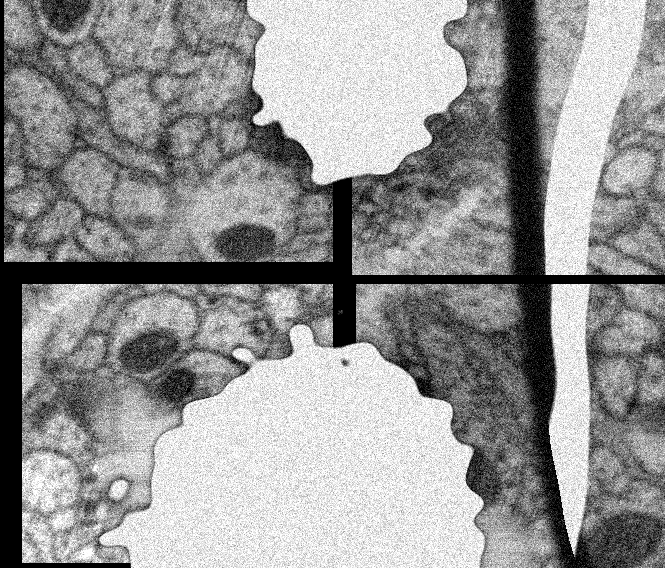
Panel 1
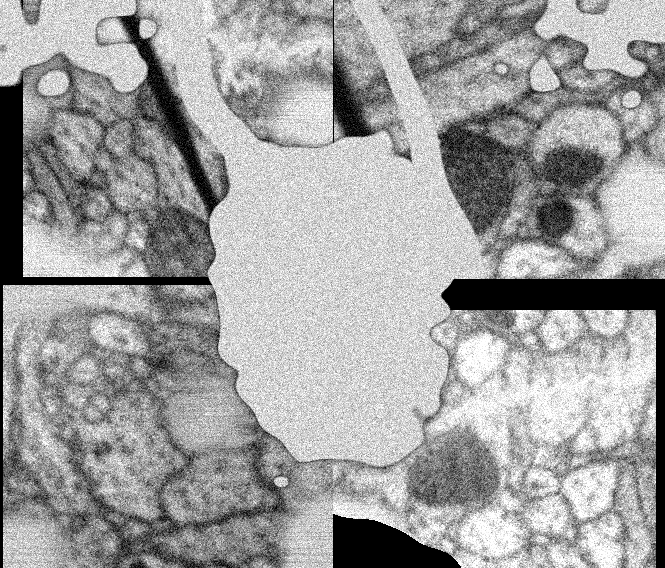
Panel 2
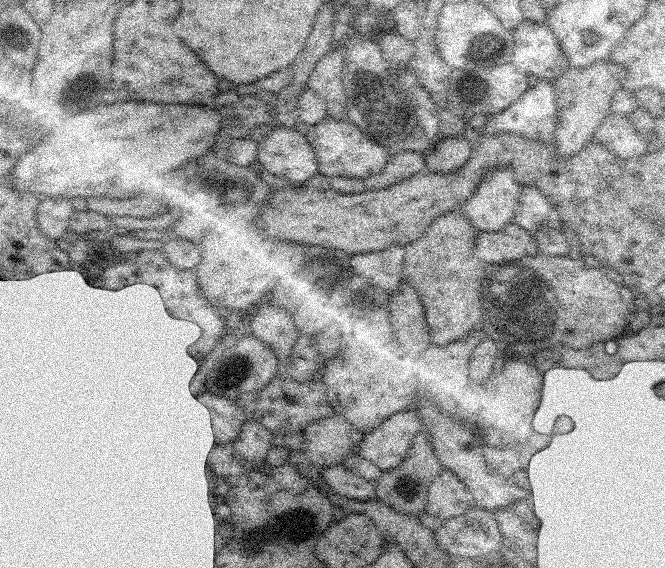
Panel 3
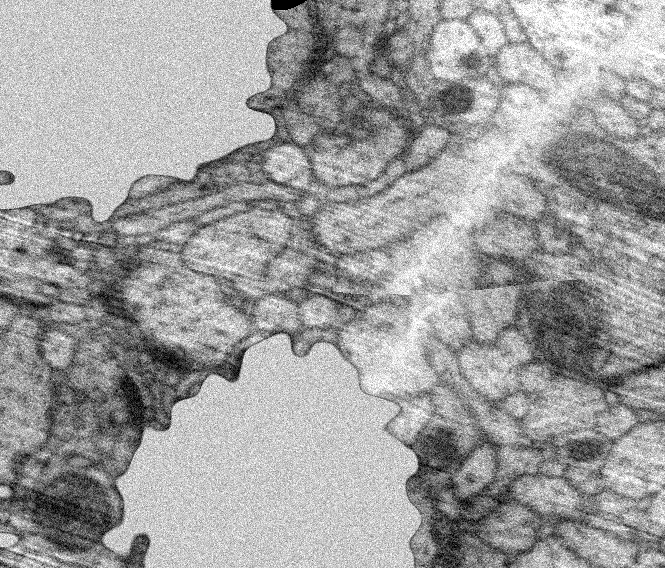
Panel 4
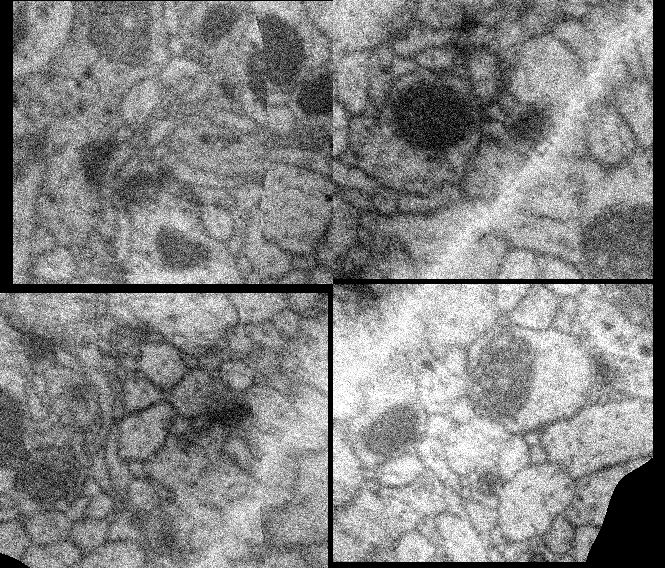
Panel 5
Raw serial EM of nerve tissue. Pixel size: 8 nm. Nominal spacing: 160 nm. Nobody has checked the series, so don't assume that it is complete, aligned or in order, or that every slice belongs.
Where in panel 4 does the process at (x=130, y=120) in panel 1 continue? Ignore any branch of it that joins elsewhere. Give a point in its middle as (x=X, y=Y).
(x=491, y=371)

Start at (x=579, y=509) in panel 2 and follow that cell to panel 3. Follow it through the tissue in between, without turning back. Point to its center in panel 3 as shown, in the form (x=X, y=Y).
(x=387, y=446)

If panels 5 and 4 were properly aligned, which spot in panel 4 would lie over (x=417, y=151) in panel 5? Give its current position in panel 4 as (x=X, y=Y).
(x=370, y=143)

